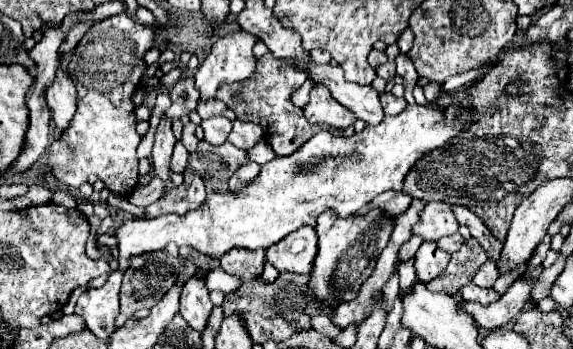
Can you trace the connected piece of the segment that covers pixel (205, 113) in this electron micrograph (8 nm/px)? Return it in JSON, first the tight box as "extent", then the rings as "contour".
{"extent":[197,99,235,119],"contour":[[[211,99],[211,101],[207,101],[207,103],[199,103],[199,107],[197,107],[197,113],[201,115],[201,119],[209,119],[209,117],[213,117],[213,115],[223,115],[223,117],[227,117],[227,119],[235,119],[235,115],[233,115],[233,111],[229,111],[221,101],[217,101],[217,99]]]}

